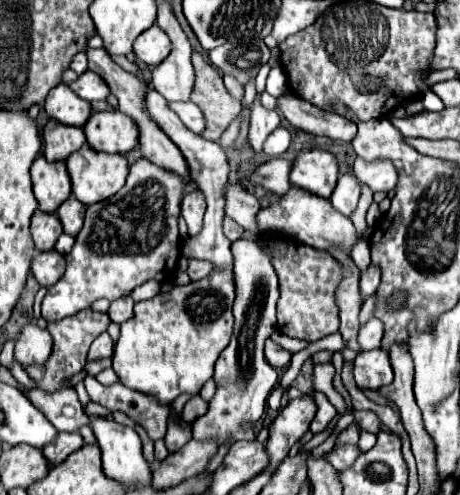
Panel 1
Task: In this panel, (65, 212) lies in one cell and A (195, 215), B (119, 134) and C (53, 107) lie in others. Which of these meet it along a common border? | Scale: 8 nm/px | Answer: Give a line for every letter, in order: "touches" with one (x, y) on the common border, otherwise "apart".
A: apart
B: apart
C: apart

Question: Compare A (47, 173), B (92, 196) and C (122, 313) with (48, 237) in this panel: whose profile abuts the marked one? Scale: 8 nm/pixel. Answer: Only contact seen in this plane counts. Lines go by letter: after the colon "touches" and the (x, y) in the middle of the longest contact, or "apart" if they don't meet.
A: touches (46, 211)
B: apart
C: apart

